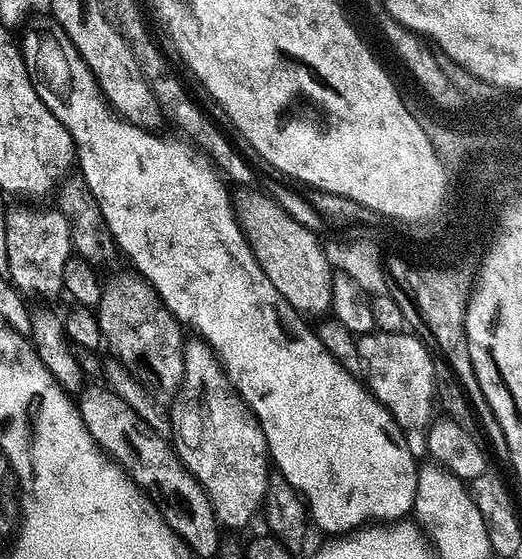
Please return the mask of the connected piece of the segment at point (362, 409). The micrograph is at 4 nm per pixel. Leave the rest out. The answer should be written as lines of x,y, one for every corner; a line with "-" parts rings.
44,17
40,23
32,25
31,31
24,33
23,39
21,35
21,50
25,65
35,83
37,97
41,97
41,101
45,101
49,113
53,113
53,117
57,117
57,121
61,121
61,125
65,125
65,129
69,129
69,133
73,137
77,156
77,171
79,167
78,174
89,185
93,197
97,197
101,217
105,217
105,225
109,225
109,233
115,239
116,248
122,254
123,251
127,254
128,261
132,263
128,264
148,283
153,285
153,289
161,297
163,304
172,311
180,324
187,329
192,327
195,330
192,332
215,350
215,355
222,363
224,371
227,372
227,378
231,380
232,387
247,402
249,409
257,416
260,425
263,426
270,462
274,466
275,463
279,466
278,474
303,496
314,526
316,523
324,531
324,536
338,537
347,534
348,531
357,531
364,525
374,524
376,521
390,520
392,518
391,502
394,499
411,501
415,498
419,468
417,458
415,459
410,445
407,444
408,436
403,428
397,425
397,421
391,416
389,409
385,409
385,405
377,402
370,390
356,376
348,373
330,355
329,350
325,349
318,339
316,332
311,327
310,329
307,328
308,320
298,311
295,311
293,305
289,305
289,301
285,301
285,297
281,297
281,293
277,293
277,289
273,289
273,281
269,281
269,277
265,277
261,265
257,265
257,257
253,257
251,246
239,228
239,220
235,217
232,196
229,191
227,195
226,189
223,188
224,180
214,170
208,169
209,171
206,171
201,164
194,163
189,156
174,155
169,148
157,143
150,136
152,134
148,130
142,127
134,127
127,120
119,118
114,107
103,96
103,90
99,88
99,82
95,80
95,75
89,69
89,65
85,65
85,61
77,53
73,41
67,36
65,29
61,29
61,25
56,23
54,19

